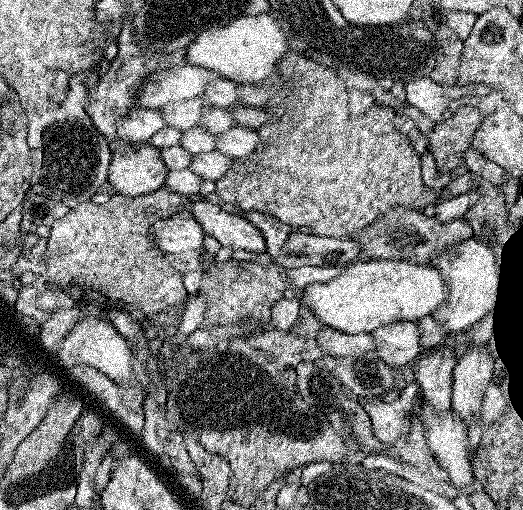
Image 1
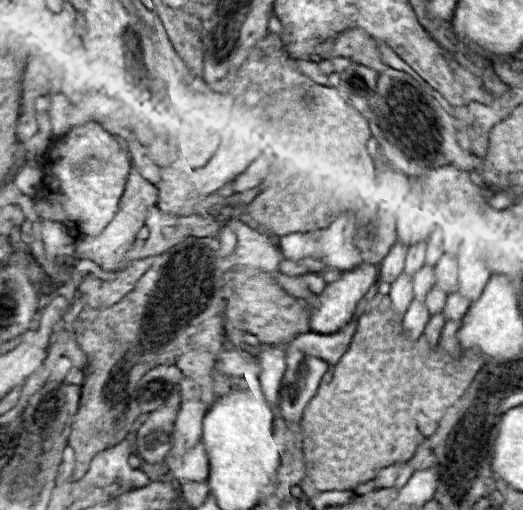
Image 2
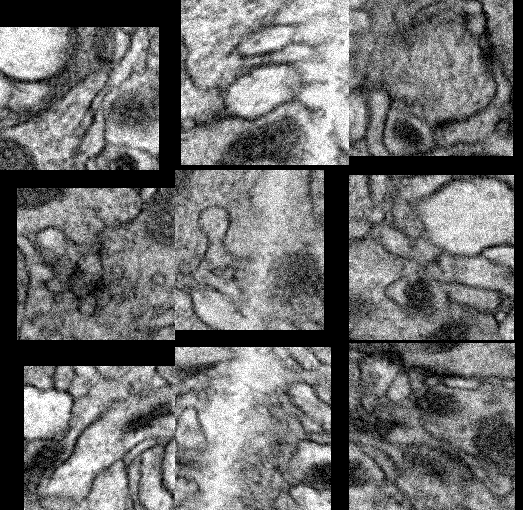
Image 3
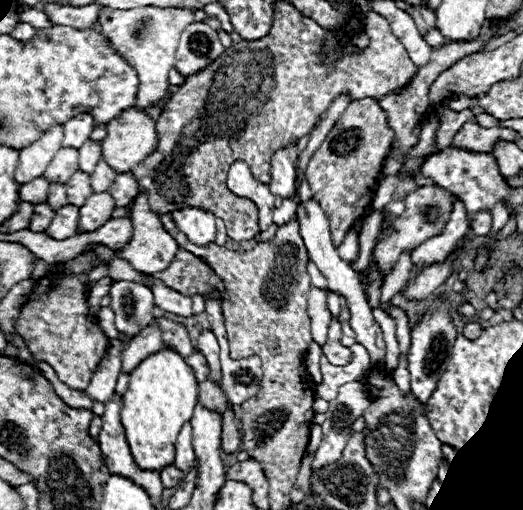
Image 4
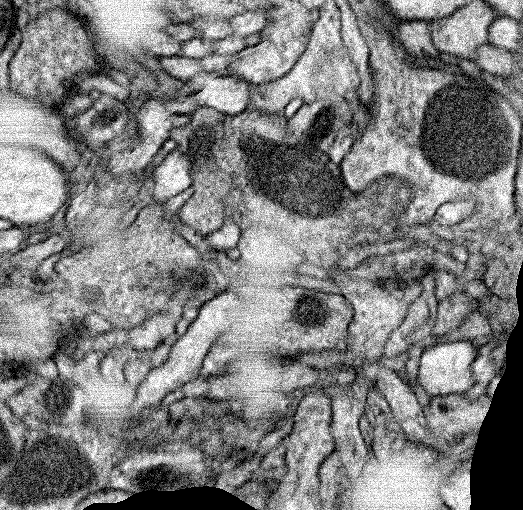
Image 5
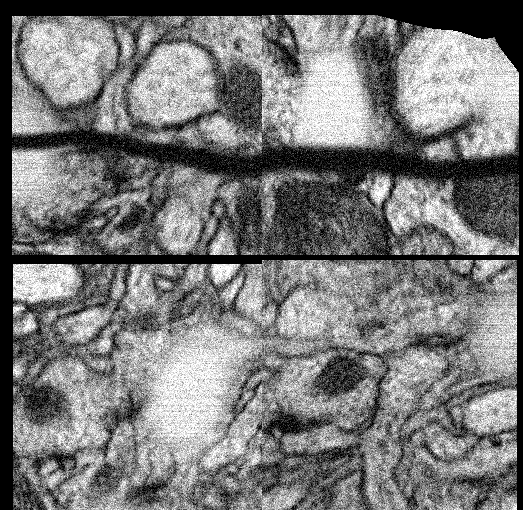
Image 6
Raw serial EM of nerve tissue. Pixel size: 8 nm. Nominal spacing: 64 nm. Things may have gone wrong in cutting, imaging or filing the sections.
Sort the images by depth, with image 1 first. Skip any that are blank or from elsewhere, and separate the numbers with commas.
1, 2, 3, 4, 5, 6

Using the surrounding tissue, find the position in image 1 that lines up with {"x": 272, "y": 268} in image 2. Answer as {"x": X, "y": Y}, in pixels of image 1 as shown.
{"x": 218, "y": 292}

